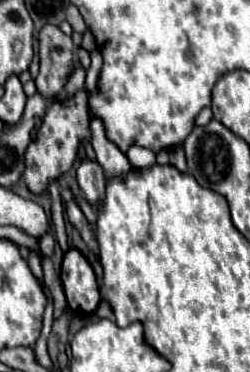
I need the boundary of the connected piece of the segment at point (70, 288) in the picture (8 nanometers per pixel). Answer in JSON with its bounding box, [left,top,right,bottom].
[62,249,100,315]

